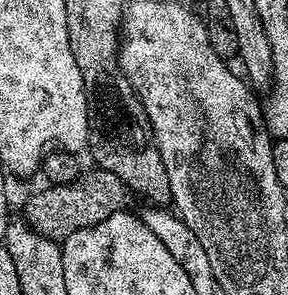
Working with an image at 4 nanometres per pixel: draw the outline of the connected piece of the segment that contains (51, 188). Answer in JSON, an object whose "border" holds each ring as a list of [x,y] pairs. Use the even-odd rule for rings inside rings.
{"border":[[[102,169],[94,170],[84,170],[72,183],[44,186],[44,191],[37,192],[27,203],[26,223],[41,237],[62,241],[69,233],[89,229],[89,225],[97,225],[97,221],[105,221],[105,217],[124,210],[129,192],[121,177]]]}

